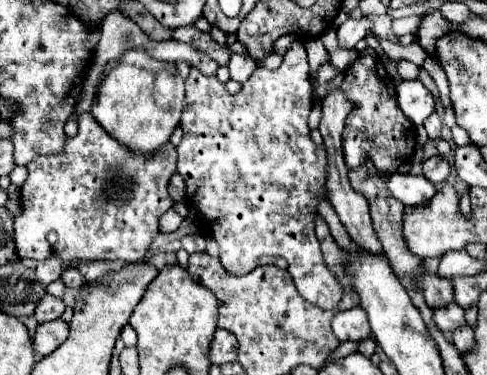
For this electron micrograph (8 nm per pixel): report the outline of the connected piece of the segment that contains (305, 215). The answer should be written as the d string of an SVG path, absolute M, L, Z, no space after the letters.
M294 41L292 47L286 51L286 55L282 57L282 65L274 71L258 67L250 79L242 85L240 93L230 95L224 87L224 83L220 83L214 75L212 77L204 77L200 75L200 71L190 69L190 75L186 79L186 107L180 119L180 127L184 131L182 143L178 145L178 173L184 177L186 181L186 191L188 191L188 199L190 203L198 209L198 213L206 219L206 223L210 225L210 231L216 235L218 245L220 245L220 261L226 267L226 271L234 273L234 275L244 275L248 271L252 271L258 265L258 259L262 255L272 255L272 257L284 257L288 261L288 271L294 279L294 285L298 289L298 293L312 305L326 309L326 311L334 311L340 303L342 297L342 287L338 285L338 281L334 279L334 275L326 269L322 253L320 253L320 245L318 239L314 235L314 213L316 213L316 203L320 197L326 197L326 189L324 189L324 181L326 181L326 151L322 145L314 145L310 139L310 129L308 129L308 115L312 109L312 85L310 85L310 75L308 75L308 55L306 55L306 47L302 41Z

